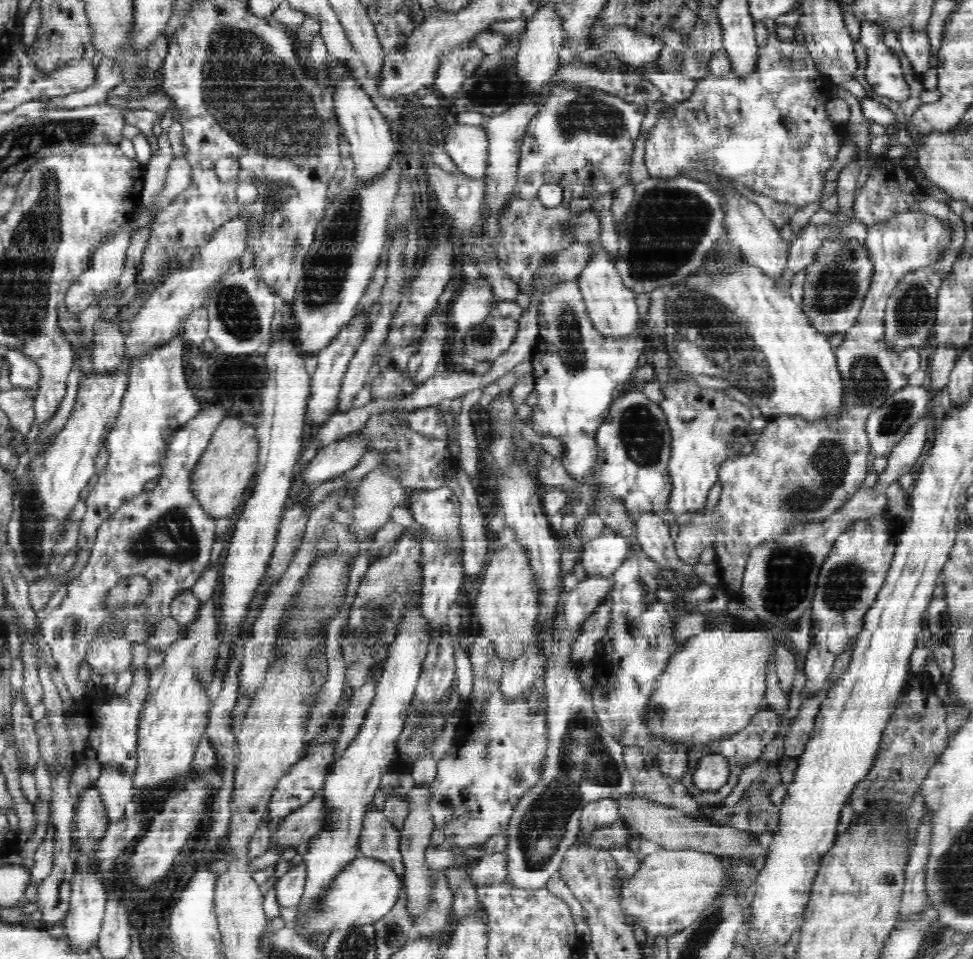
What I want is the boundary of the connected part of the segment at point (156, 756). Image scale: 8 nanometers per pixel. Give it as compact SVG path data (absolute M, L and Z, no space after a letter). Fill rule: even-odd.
M212 598L200 612L200 620L189 626L184 640L178 639L165 650L163 663L151 674L147 686L146 701L138 716L136 726L136 762L137 769L132 776L132 787L136 790L162 789L165 784L176 780L178 776L190 774L192 761L201 736L208 721L209 697L206 687L192 676L194 644L196 638L214 634L216 636L217 606Z

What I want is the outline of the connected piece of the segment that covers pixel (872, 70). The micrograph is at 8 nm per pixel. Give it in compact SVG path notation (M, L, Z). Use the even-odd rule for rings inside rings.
M861 24L860 42L867 48L866 79L878 95L903 100L909 86L903 78L900 61L884 44L882 29L876 24Z

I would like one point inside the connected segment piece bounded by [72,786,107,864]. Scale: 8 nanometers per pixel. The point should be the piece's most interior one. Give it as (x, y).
(89, 826)

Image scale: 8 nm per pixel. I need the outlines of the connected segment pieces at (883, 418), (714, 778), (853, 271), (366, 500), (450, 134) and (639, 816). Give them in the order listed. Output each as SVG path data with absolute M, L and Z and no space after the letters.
M905 385L900 390L894 392L880 408L874 408L868 416L865 432L869 439L871 454L875 457L886 456L892 453L898 442L908 433L912 424L916 424L918 419L926 412L926 389L922 386Z
M707 754L692 775L692 782L704 791L716 791L726 784L729 776L728 762L718 754Z
M828 241L817 252L817 259L805 268L804 295L799 306L812 328L827 337L840 332L846 334L857 321L872 272L874 267L868 260L865 246Z
M373 470L361 482L356 493L359 505L353 509L355 523L353 531L362 541L364 532L377 531L391 519L391 509L407 501L407 488L402 487L395 478L388 478L388 473Z
M455 125L443 129L445 149L466 177L482 179L489 159L489 134L482 125Z
M635 792L628 794L628 796L621 796L620 794L618 798L614 798L614 802L618 805L618 816L622 822L646 840L657 842L663 848L692 848L717 856L720 854L745 854L745 856L753 854L753 856L758 856L756 858L758 870L760 869L759 863L763 862L767 852L764 844L748 845L744 831L694 819L677 808L652 802Z

